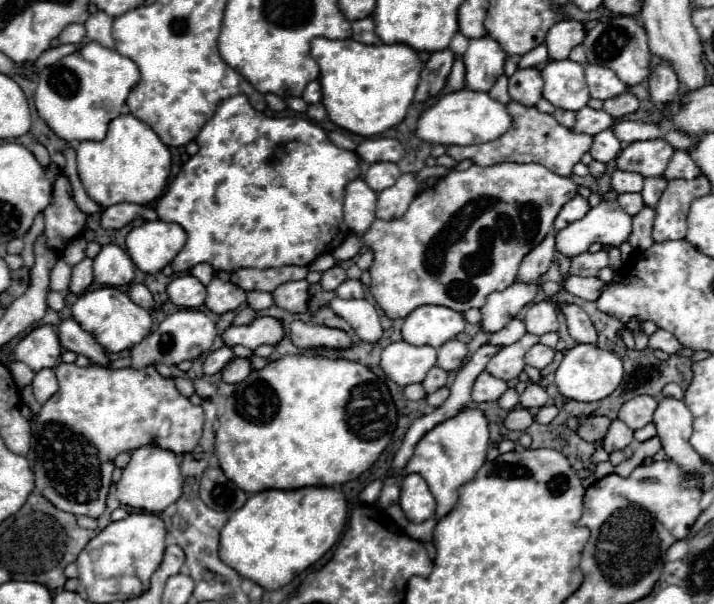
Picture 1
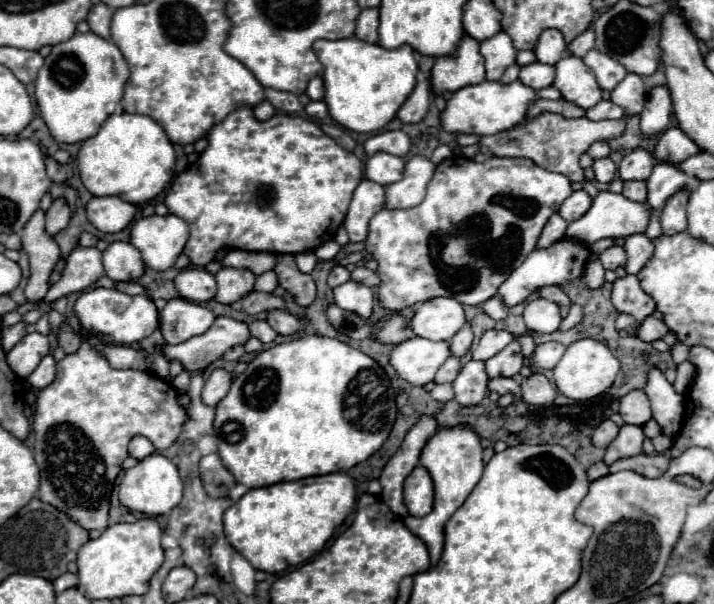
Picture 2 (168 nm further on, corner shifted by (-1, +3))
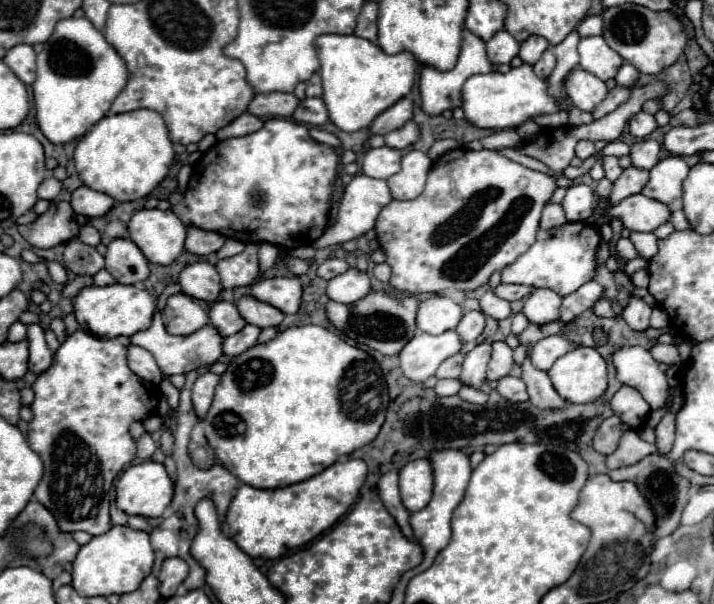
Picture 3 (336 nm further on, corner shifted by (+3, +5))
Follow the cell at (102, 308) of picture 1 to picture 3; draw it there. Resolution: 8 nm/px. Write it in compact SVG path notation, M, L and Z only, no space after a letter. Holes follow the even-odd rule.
M110 284L110 286L90 286L80 290L80 294L74 298L74 314L78 324L82 324L88 332L100 336L100 338L116 338L116 336L132 336L140 330L150 328L152 316L156 310L156 298L136 286L124 286L124 284Z

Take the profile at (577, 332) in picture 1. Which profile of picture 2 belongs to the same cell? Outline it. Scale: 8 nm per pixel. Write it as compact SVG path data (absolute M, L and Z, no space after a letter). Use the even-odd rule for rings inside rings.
M544 286L540 290L540 296L546 298L546 300L550 300L550 302L556 302L558 306L570 306L572 304L572 300L568 298L568 294L562 288L558 288L558 286Z

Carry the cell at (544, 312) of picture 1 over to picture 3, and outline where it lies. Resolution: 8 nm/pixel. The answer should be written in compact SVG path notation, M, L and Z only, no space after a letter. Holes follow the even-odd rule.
M536 288L524 302L524 316L532 324L546 324L560 318L562 296L550 288Z

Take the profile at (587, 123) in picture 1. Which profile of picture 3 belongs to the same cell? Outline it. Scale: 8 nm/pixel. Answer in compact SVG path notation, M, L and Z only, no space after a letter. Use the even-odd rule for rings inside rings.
M616 86L614 90L608 92L606 100L604 100L600 106L596 106L596 110L592 112L594 118L602 118L602 116L610 114L610 112L616 110L620 104L624 104L628 98L630 98L630 88L628 88L628 86Z

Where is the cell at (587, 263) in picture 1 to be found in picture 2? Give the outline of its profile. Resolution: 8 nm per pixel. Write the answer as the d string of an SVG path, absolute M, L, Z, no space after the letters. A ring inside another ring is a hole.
M612 246L612 248L604 250L602 254L590 254L588 262L594 262L594 260L600 260L606 270L616 270L618 266L624 266L626 254L624 254L622 246Z

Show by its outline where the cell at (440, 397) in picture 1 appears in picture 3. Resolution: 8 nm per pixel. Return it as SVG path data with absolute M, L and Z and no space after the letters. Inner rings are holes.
M438 380L434 390L438 396L454 396L454 394L458 394L460 388L462 388L462 384L458 380Z

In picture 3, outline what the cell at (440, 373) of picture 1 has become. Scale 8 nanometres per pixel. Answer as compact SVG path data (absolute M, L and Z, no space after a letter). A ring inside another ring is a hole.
M456 354L456 356L450 356L448 360L444 360L436 372L436 378L458 378L462 360L464 360L462 354Z

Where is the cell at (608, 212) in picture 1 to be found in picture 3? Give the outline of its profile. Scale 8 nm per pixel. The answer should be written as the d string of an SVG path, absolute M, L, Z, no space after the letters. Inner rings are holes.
M634 194L624 198L620 204L606 208L606 200L600 200L598 206L594 208L594 214L588 218L588 222L596 224L598 214L608 212L610 218L622 218L624 226L628 230L638 230L638 232L654 232L658 226L666 224L670 220L672 210L668 204L658 202L654 198L646 198L644 194Z

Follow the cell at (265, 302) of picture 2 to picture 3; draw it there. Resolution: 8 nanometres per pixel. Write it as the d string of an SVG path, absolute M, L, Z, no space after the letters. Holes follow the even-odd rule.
M298 276L288 278L272 278L272 280L260 280L252 284L250 296L272 304L284 314L296 314L302 302L302 284Z

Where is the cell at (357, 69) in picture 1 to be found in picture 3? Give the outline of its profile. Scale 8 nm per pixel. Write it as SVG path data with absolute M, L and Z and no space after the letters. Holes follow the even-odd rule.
M322 34L316 38L316 50L324 86L322 100L326 102L330 120L344 132L368 128L378 114L382 114L412 90L416 58L410 52L390 56L378 44L354 34Z

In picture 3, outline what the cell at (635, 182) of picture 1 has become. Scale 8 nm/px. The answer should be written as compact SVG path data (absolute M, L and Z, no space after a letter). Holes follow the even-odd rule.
M650 138L636 142L630 152L632 164L636 168L644 168L644 170L650 170L658 162L658 156L660 156L660 144Z

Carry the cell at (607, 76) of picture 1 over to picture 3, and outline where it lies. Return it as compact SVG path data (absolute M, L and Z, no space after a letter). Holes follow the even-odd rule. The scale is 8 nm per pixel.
M602 36L582 38L578 44L578 54L580 54L580 68L592 72L600 80L614 78L620 66L624 64L622 56L610 50L610 46L606 46L606 40Z

